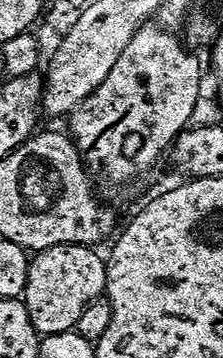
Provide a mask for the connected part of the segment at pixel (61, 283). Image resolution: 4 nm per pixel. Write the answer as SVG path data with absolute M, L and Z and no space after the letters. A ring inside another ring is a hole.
M68 244L60 248L50 248L46 252L37 253L31 259L30 265L34 268L34 276L28 276L30 283L30 307L27 308L34 331L39 337L59 336L61 332L77 329L82 315L94 301L106 292L107 261L97 256L95 249L80 244Z

